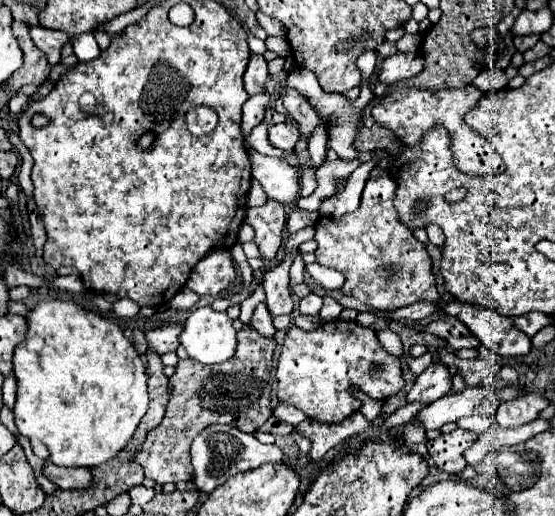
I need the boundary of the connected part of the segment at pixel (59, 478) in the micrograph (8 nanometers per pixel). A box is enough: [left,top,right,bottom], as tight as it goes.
[42,463,92,489]

